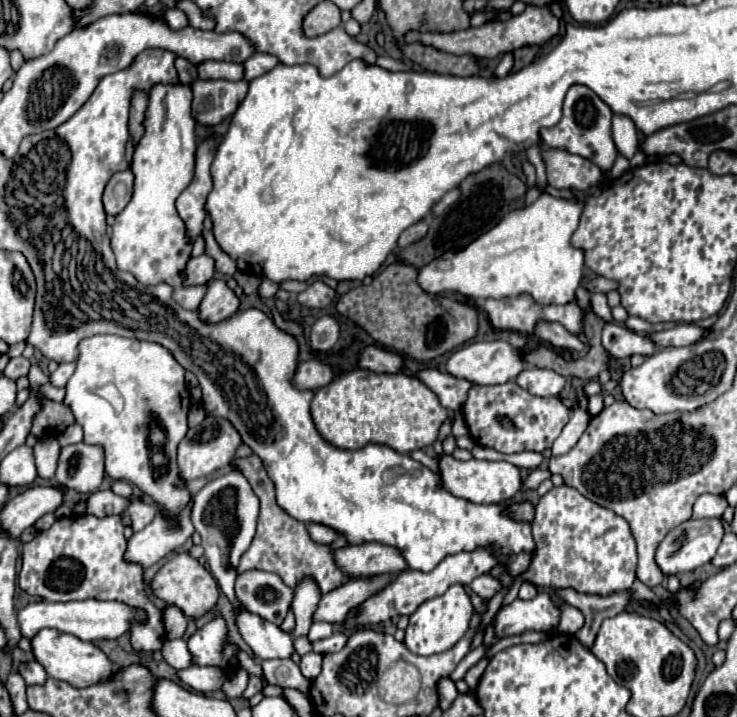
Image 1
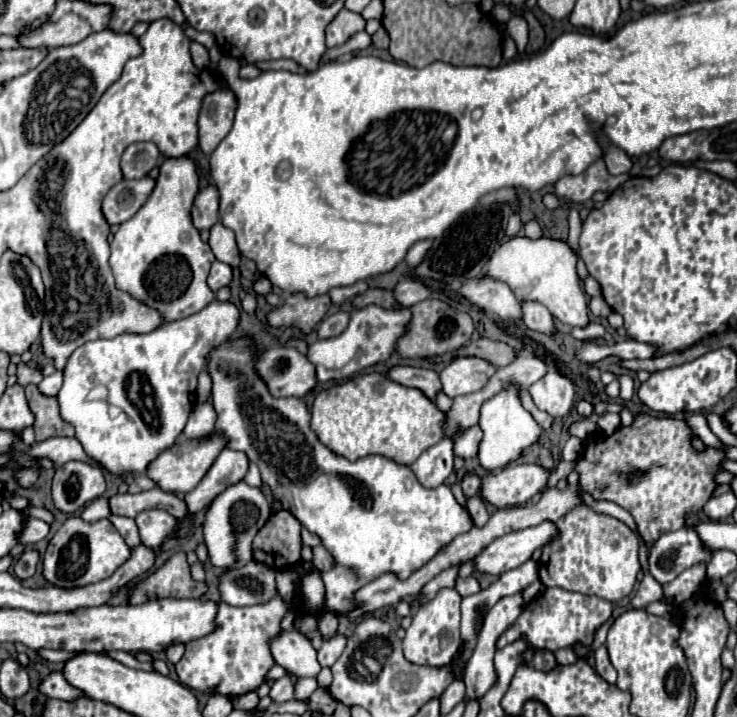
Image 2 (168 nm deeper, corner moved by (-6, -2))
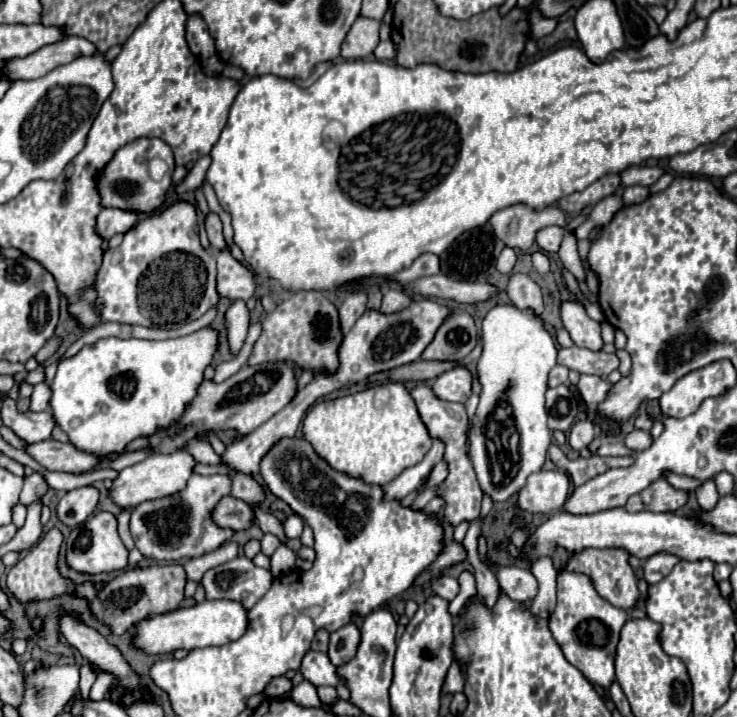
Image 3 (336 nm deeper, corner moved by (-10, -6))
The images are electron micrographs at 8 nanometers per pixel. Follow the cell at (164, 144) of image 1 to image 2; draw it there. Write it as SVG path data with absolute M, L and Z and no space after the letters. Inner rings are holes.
M188 155L162 157L158 169L160 173L152 195L132 219L118 227L110 243L110 267L120 289L132 293L150 307L156 307L170 323L200 311L214 299L214 293L206 285L206 275L216 257L210 245L200 239L200 233L190 219L190 207L200 183L196 161ZM182 279L184 283L188 279L188 285L184 285L182 293L176 297L176 283Z

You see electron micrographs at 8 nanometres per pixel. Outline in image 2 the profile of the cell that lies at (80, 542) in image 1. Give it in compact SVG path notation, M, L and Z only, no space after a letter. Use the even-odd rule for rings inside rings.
M70 517L50 539L42 557L42 575L50 585L62 589L86 587L110 577L130 555L130 547L116 531L110 519L86 523L80 517Z

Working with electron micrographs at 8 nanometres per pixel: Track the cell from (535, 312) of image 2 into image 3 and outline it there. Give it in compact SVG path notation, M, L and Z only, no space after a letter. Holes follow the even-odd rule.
M514 273L510 277L506 293L508 293L510 301L516 303L516 307L532 307L532 311L536 311L536 315L540 315L544 311L540 287L524 273Z

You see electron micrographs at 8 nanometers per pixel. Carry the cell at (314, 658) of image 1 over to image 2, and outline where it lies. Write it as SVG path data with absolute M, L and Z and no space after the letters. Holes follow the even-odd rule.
M334 635L332 639L324 641L322 647L318 649L318 663L322 667L332 667L336 659L342 655L344 647L346 647L346 637L340 637L340 635Z

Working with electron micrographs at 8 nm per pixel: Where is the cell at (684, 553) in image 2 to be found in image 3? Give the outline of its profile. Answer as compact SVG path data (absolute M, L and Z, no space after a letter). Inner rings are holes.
M652 555L652 559L646 559L642 565L646 583L658 583L664 579L664 575L668 575L668 571L672 571L678 561L680 559L672 559L672 555Z

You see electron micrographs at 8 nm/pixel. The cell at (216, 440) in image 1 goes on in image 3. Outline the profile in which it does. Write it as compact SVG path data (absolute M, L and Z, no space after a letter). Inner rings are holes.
M148 455L144 461L118 471L118 477L112 481L112 487L108 489L108 495L120 509L130 509L144 501L172 495L186 487L186 481L192 475L194 465L196 461L192 455Z

